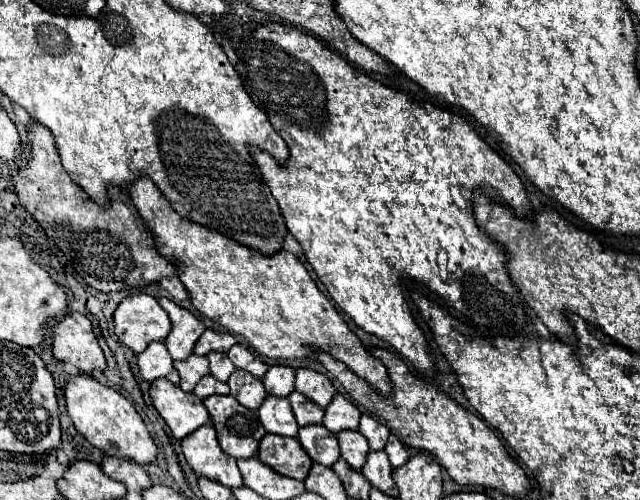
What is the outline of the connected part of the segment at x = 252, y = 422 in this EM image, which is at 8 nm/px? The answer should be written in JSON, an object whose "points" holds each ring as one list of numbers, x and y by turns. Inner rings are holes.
{"points":[[209,396,203,404,211,414,211,422,225,454,235,460,257,454,257,446,265,436,257,412,241,406,231,396]]}

